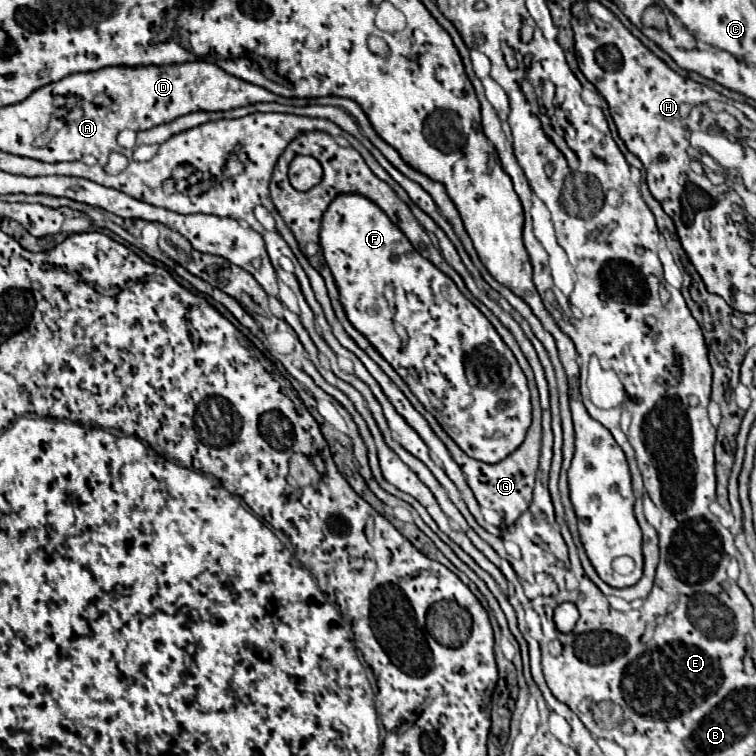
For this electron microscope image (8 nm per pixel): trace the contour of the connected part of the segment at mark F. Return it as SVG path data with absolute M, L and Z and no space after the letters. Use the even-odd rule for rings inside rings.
M342 193L328 205L326 213L322 215L320 247L334 275L340 303L348 315L348 321L394 367L394 371L404 379L404 383L418 397L418 401L436 415L442 429L454 439L454 443L472 459L490 465L500 463L502 459L506 459L506 455L514 453L522 445L532 421L532 405L526 377L514 353L500 339L500 335L480 313L480 309L474 307L458 291L454 281L442 271L438 271L438 267L434 267L430 261L426 261L376 203L358 193ZM386 285L394 287L394 305L384 299ZM394 321L398 321L400 325L408 325L408 345L404 351L400 337L394 331ZM430 397L436 397L442 403L440 413L432 409Z

